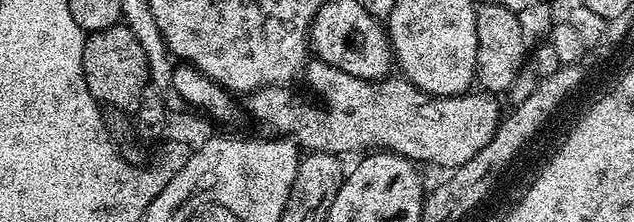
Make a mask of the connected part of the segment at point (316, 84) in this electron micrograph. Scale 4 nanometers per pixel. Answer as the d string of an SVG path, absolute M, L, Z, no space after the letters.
M320 61L310 62L303 77L313 86L314 93L321 98L320 106L329 115L333 143L348 147L351 153L388 149L421 165L434 163L454 169L471 160L491 141L503 118L498 96L493 93L428 95L404 77L360 79Z

